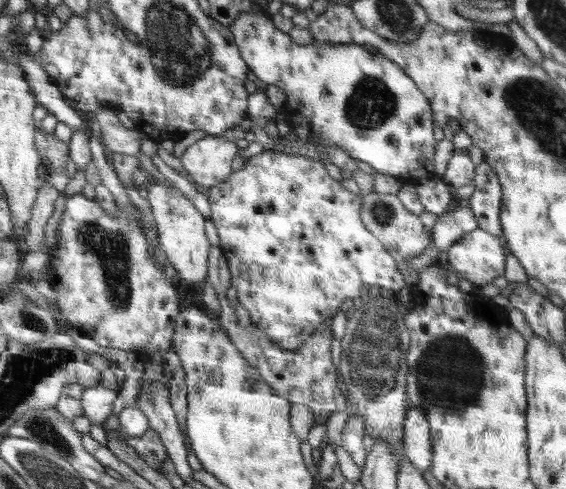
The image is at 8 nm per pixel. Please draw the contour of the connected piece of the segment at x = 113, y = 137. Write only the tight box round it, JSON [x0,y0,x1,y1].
[93,104,145,155]

